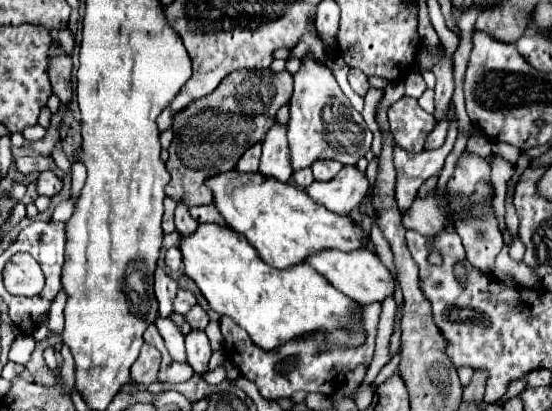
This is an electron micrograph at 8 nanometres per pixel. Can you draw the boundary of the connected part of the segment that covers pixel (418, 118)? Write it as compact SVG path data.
M402 96L388 108L388 120L398 144L408 150L414 148L414 152L420 152L424 148L428 134L436 126L436 118L424 112L418 100L410 96Z

